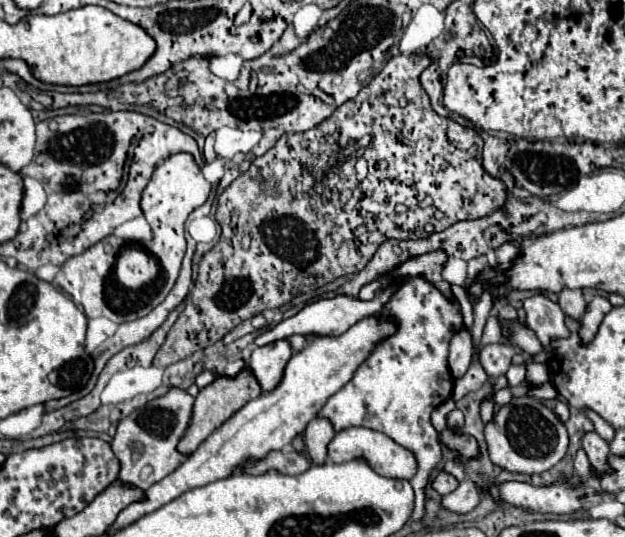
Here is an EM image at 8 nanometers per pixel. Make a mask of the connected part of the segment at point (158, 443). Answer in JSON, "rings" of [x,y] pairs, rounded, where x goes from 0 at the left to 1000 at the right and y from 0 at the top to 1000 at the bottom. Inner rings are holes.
{"rings":[[[275,723],[269,734],[246,741],[230,760],[214,764],[205,778],[192,782],[186,812],[179,819],[179,838],[189,849],[195,868],[192,894],[198,894],[202,901],[214,901],[227,912],[237,912],[243,901],[250,901],[253,894],[278,879],[298,857],[298,849],[282,838],[282,827],[301,793],[307,752],[310,752],[310,741],[298,726]],[[230,868],[240,868],[240,879],[234,890],[227,890]]]}

